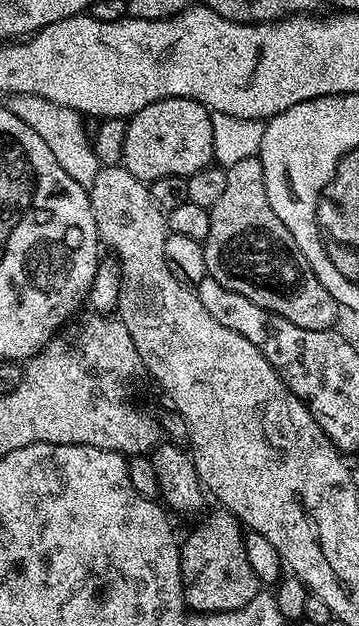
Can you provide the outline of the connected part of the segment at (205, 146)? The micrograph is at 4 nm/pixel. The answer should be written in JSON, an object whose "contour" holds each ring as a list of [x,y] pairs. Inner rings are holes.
{"contour":[[[169,96],[165,100],[151,102],[143,106],[143,110],[128,117],[121,164],[131,174],[135,174],[135,178],[146,182],[164,176],[188,178],[214,163],[212,125],[210,109],[198,100]]]}

